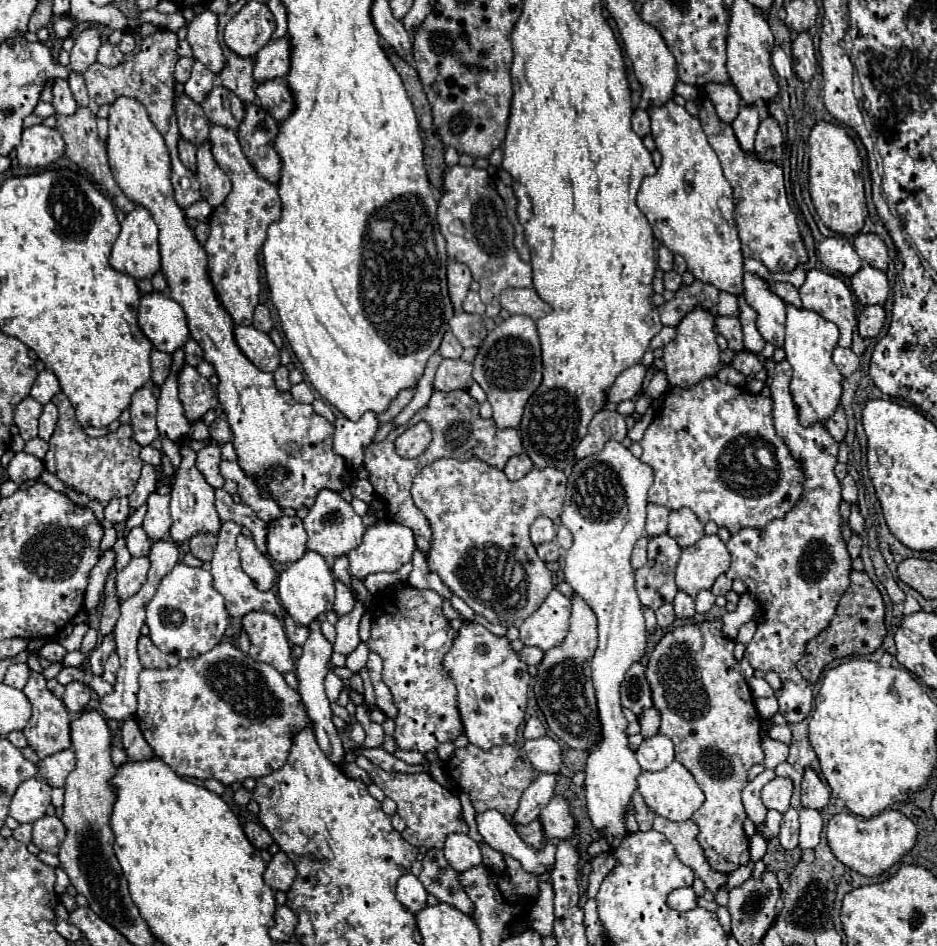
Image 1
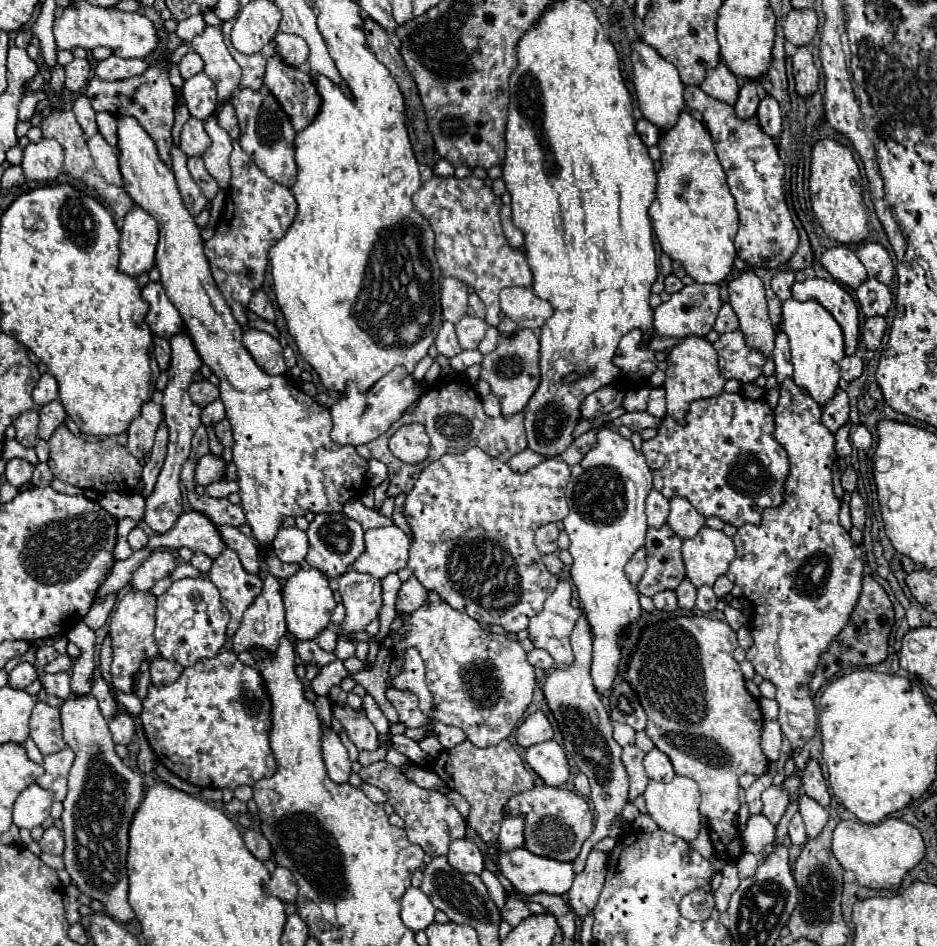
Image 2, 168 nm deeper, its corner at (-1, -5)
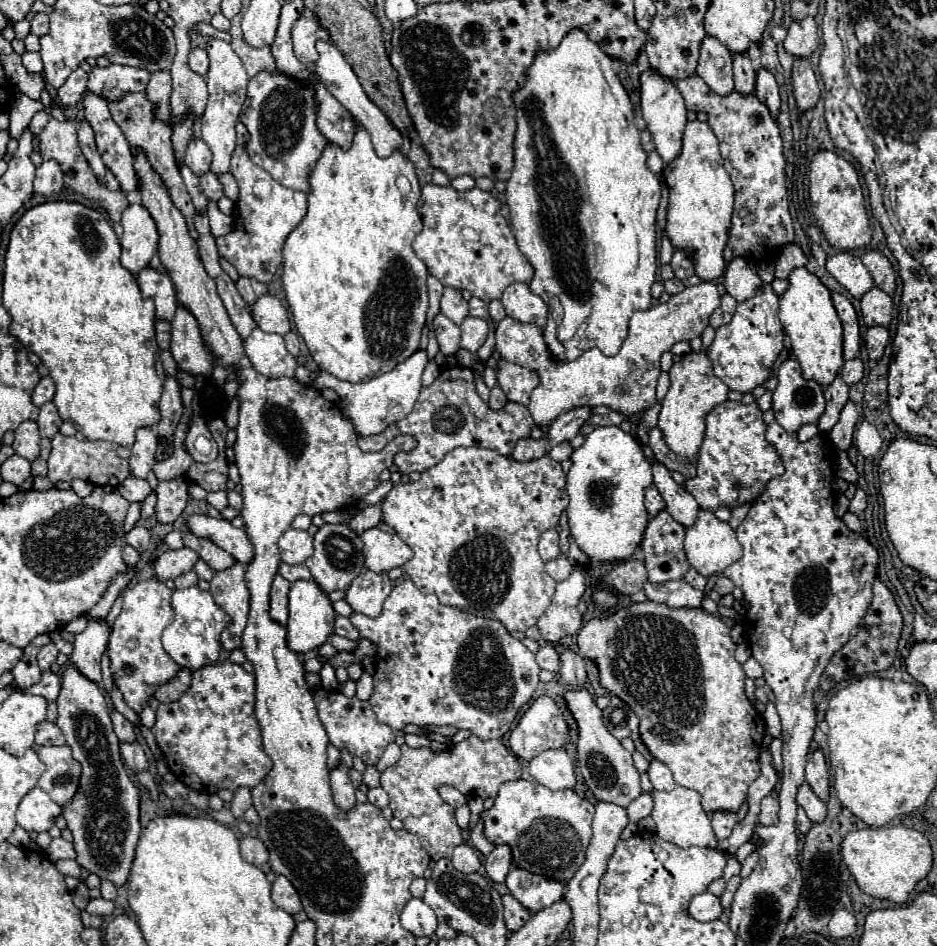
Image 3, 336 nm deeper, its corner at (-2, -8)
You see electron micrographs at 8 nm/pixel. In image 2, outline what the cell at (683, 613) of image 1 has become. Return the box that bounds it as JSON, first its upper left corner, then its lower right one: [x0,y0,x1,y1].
[677,580,697,610]

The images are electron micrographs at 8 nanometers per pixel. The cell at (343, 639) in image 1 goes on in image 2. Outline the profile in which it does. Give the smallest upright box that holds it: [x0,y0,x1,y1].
[339,568,381,638]

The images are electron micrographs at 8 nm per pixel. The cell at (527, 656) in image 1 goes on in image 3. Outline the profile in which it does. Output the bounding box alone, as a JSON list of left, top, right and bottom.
[536,645,560,673]

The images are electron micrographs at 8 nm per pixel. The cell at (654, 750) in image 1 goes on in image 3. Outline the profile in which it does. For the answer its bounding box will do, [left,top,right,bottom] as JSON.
[648,759,676,791]

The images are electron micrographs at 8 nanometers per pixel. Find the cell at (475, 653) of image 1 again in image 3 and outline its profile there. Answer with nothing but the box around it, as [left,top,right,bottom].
[350,579,540,741]

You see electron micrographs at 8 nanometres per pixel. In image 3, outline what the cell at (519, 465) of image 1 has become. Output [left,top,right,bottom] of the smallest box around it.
[512,439,548,463]

